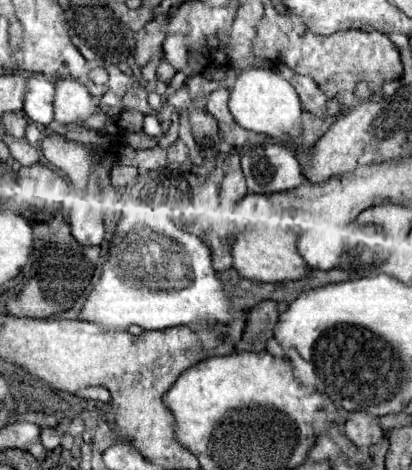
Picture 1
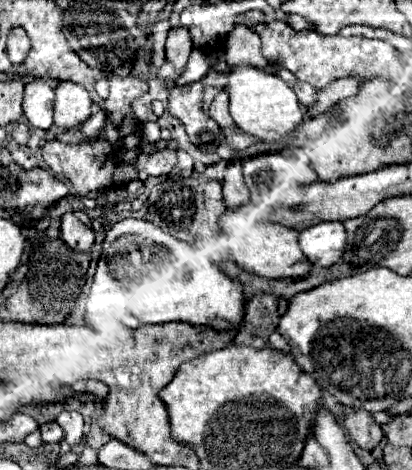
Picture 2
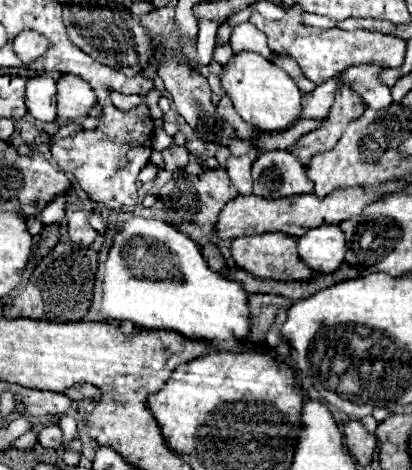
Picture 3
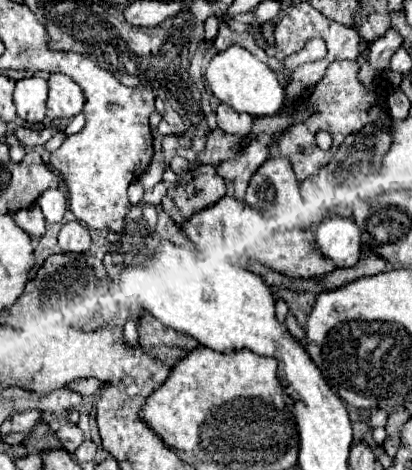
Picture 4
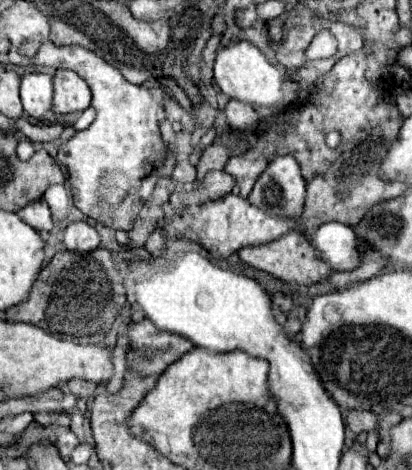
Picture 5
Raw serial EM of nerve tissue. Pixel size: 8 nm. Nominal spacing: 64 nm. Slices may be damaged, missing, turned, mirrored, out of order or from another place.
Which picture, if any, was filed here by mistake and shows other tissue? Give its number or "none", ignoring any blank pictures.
none

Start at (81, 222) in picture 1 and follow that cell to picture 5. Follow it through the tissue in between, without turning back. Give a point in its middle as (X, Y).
(79, 237)

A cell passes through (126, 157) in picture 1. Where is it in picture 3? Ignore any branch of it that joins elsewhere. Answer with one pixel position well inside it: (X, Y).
(176, 157)

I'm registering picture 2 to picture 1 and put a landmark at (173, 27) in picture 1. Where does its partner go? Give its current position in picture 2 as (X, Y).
(174, 33)

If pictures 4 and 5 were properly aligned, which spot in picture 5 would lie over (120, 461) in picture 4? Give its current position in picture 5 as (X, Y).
(113, 464)

